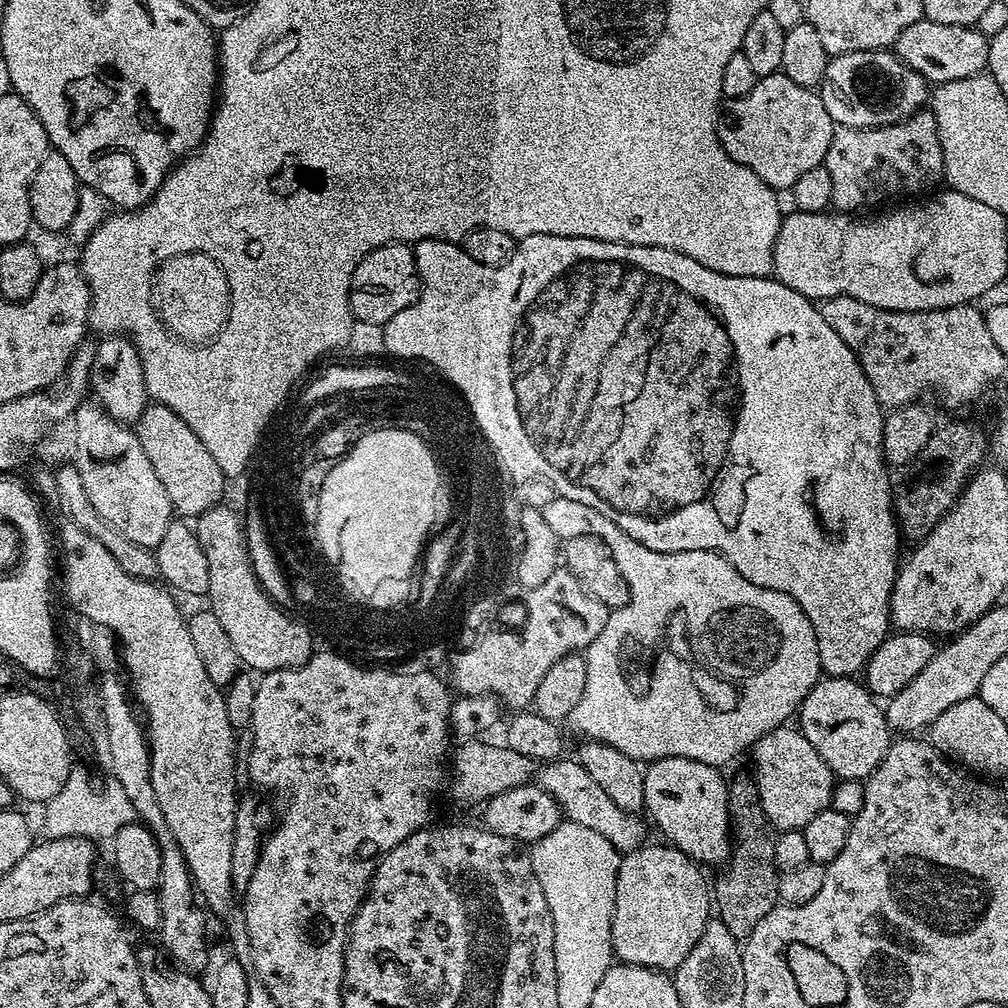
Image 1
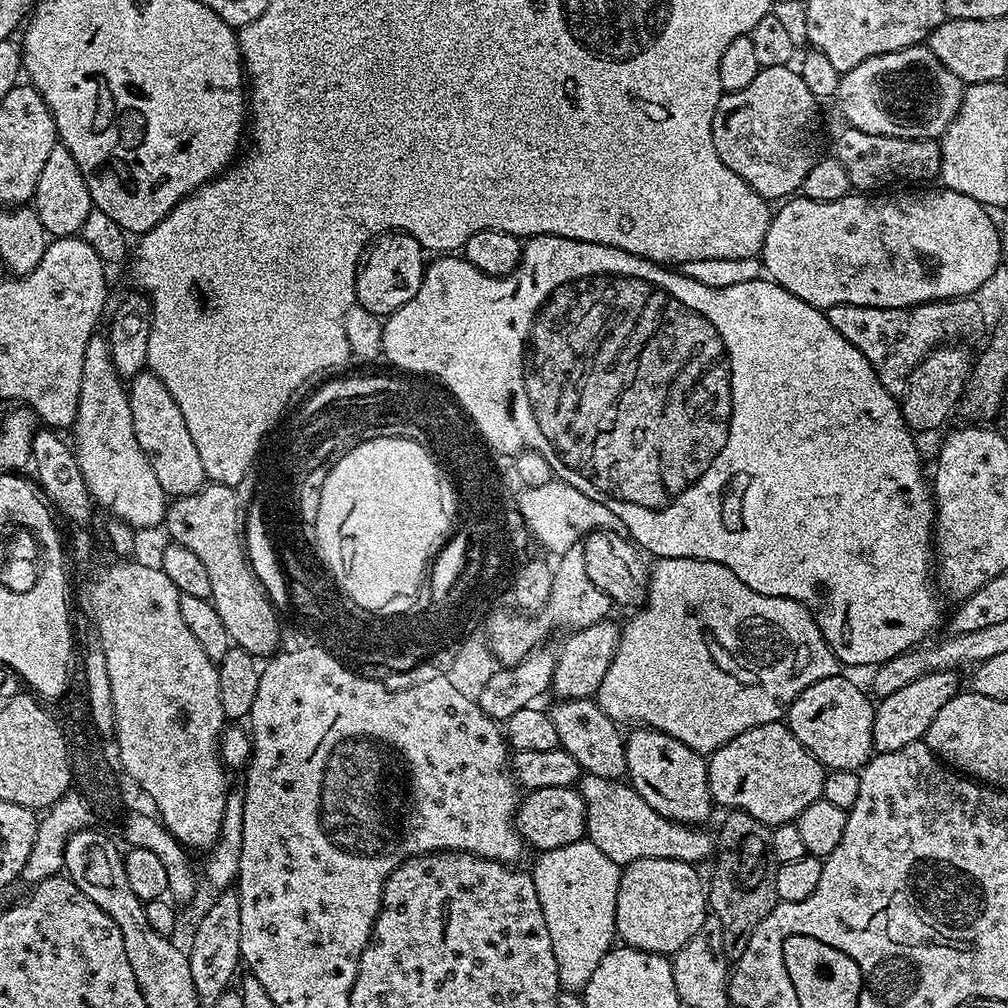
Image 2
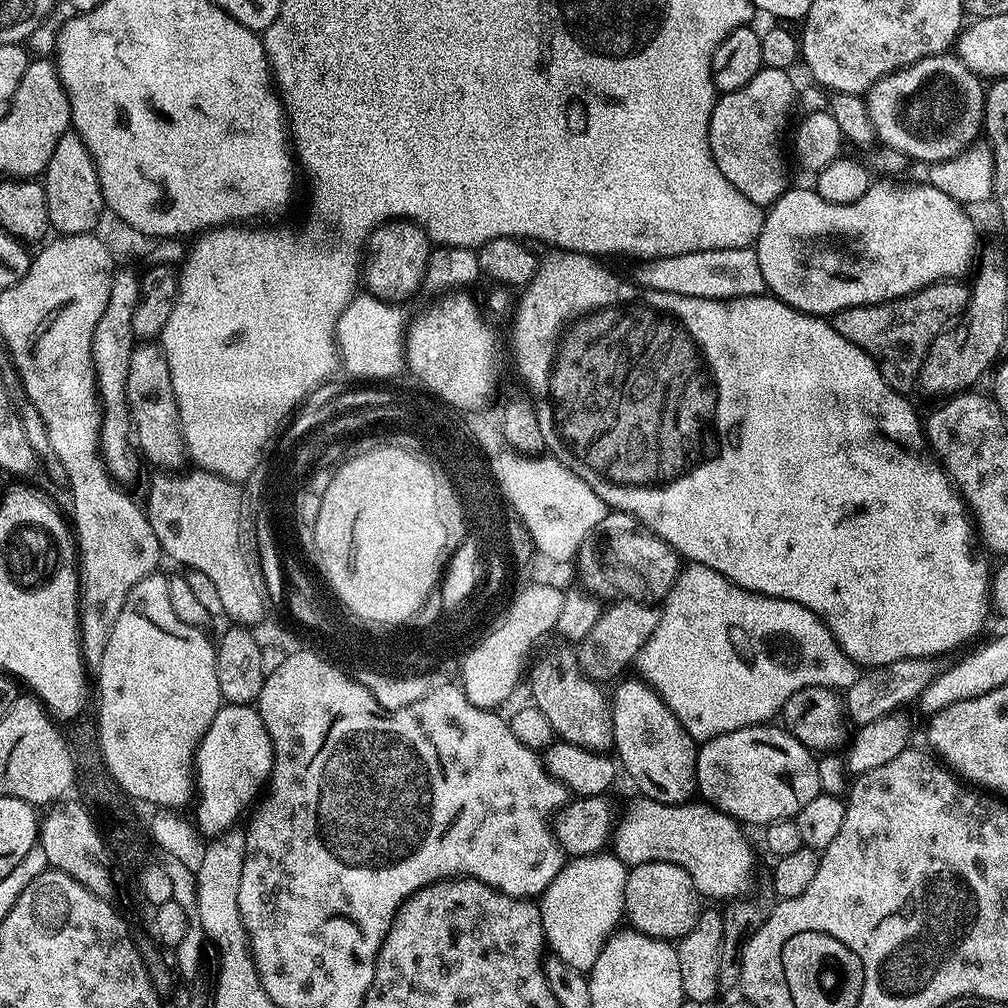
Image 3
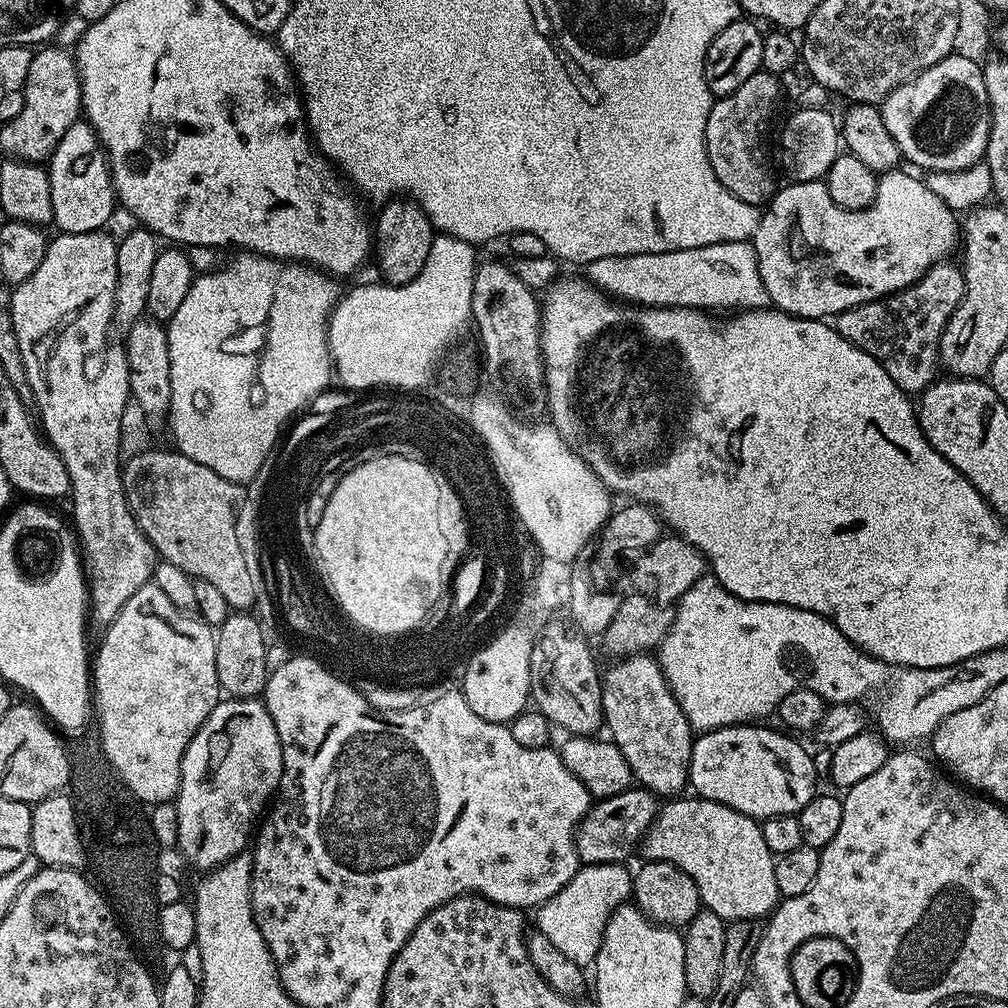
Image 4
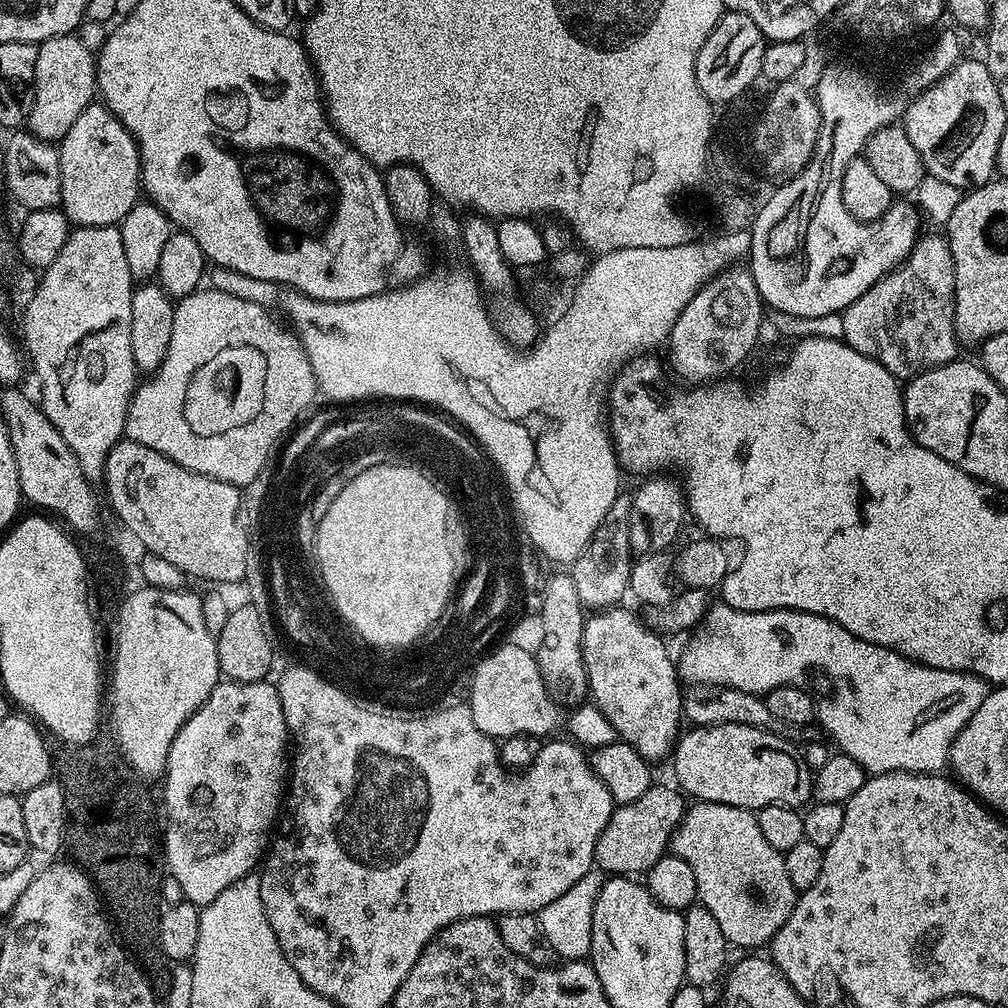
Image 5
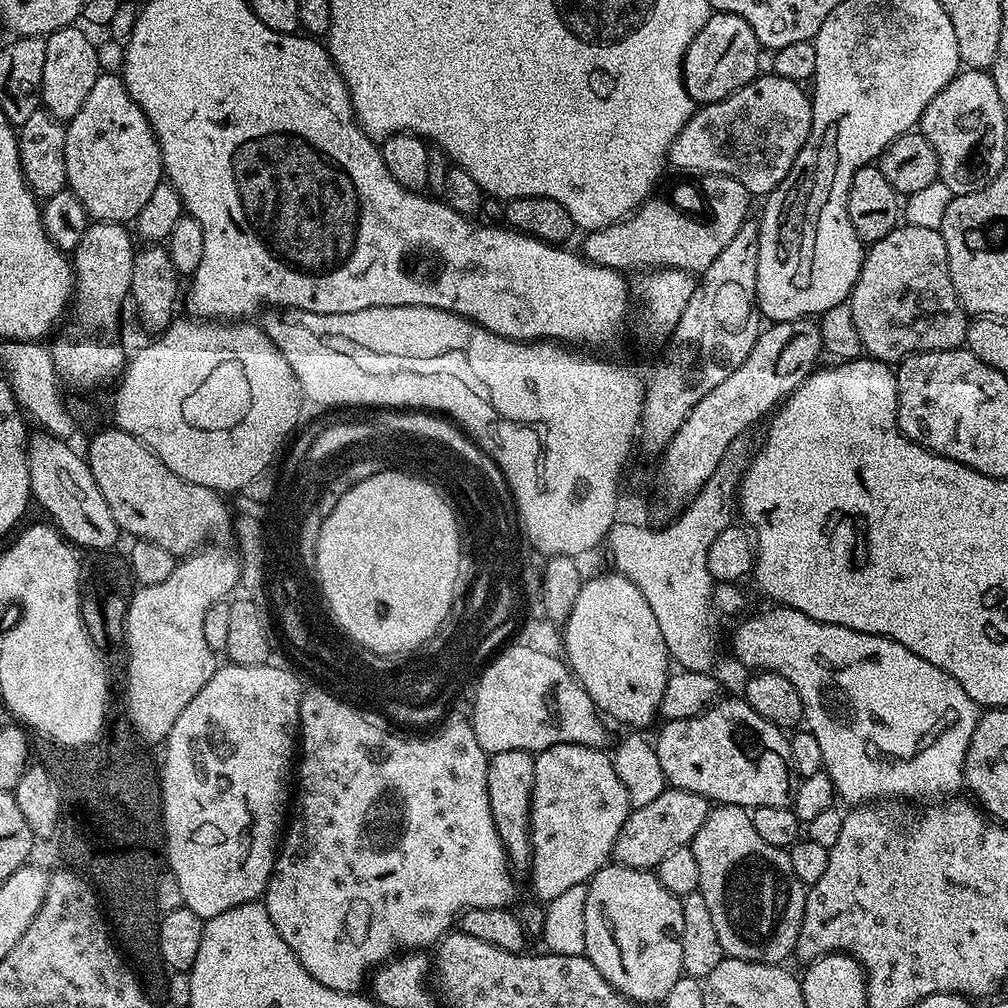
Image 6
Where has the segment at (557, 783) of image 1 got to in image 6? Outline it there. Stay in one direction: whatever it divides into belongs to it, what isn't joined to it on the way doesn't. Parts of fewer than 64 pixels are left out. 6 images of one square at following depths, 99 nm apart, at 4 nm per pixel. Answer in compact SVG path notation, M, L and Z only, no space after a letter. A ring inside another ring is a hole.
M733 804L713 807L706 822L702 822L702 830L694 834L690 847L698 862L698 890L702 898L706 898L706 906L725 956L763 964L784 964L787 956L795 953L808 897L805 884L798 874L794 874L794 866L790 866L787 851L770 846L770 842L754 831L751 811Z

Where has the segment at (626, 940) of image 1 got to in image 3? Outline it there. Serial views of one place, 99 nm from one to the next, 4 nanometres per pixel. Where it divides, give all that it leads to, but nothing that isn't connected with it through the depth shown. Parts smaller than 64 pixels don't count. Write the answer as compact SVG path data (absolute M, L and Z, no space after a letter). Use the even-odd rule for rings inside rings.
M666 862L635 865L626 878L624 895L626 920L635 931L652 936L655 940L679 941L696 924L702 911L702 897L682 866Z

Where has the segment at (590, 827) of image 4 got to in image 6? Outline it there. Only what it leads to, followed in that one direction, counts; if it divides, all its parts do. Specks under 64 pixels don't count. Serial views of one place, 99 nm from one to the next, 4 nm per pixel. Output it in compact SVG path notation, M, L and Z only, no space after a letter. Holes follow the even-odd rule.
M671 786L665 787L664 792L654 798L654 802L629 811L612 847L612 860L627 868L655 870L658 862L666 858L666 854L691 845L694 834L702 830L702 822L706 822L709 811L710 801L702 794Z

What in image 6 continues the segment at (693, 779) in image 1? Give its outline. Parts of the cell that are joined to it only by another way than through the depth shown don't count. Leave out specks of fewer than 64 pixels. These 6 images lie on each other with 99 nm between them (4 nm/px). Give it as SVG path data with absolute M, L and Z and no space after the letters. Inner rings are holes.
M611 575L596 576L581 583L578 602L574 602L574 610L562 628L562 652L568 655L566 664L572 675L601 713L609 712L618 723L629 724L629 729L644 730L652 719L657 719L670 675L670 657L662 630L654 619L654 610L650 610L650 602L642 598L642 590L622 575Z

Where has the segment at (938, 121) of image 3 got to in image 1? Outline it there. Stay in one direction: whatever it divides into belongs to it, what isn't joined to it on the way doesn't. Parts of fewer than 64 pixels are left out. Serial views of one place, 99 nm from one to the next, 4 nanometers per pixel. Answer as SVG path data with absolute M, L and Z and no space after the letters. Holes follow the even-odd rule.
M881 50L879 52L851 52L850 54L838 54L831 57L826 66L826 74L824 81L820 83L818 95L822 98L822 106L826 106L826 114L830 114L833 125L841 128L881 128L887 124L900 124L908 116L913 116L915 112L921 111L929 103L930 85L928 81L922 78L922 74L918 74L914 70L910 70L910 66L906 66L891 51Z

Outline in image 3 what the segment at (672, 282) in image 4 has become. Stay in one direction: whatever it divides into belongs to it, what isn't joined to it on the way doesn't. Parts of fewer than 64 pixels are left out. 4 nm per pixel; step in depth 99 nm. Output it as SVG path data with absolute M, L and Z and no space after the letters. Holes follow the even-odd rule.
M755 247L727 248L726 250L698 250L694 254L678 254L674 258L658 258L639 265L635 279L641 285L658 288L662 292L686 294L711 300L733 300L739 296L762 296L766 289L762 278L762 266L758 266L758 254Z

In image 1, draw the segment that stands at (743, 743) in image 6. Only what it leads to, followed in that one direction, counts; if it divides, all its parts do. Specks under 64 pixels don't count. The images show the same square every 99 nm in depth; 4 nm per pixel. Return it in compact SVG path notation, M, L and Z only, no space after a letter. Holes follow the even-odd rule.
M781 726L770 730L770 734L762 737L752 745L750 757L756 763L754 779L758 786L758 794L762 802L762 810L766 810L766 818L780 832L798 832L804 829L822 810L830 807L834 777L832 771L822 762L818 750L806 742L806 738L796 726Z

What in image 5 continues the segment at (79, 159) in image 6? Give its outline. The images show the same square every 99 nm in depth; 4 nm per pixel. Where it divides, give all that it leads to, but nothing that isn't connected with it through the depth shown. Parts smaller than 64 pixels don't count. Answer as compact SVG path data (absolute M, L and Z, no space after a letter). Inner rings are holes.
M93 102L78 114L74 126L64 135L58 144L60 150L60 169L62 170L62 194L59 207L73 225L82 228L119 225L126 214L136 205L142 196L140 183L140 147L136 139L122 126L119 118L103 102Z

